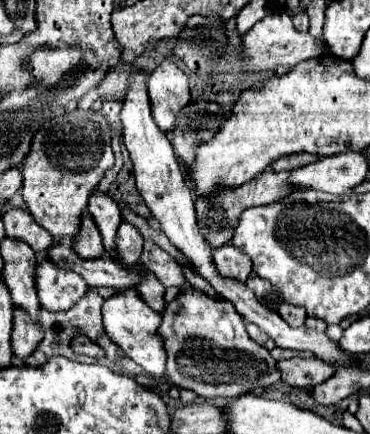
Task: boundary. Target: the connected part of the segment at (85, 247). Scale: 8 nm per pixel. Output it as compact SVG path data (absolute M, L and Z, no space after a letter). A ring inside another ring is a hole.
M85 212L83 218L81 218L81 232L73 240L73 250L81 258L99 258L99 256L105 256L105 248L103 248L103 242L101 242L101 234L99 234L97 224L91 218L89 212Z

